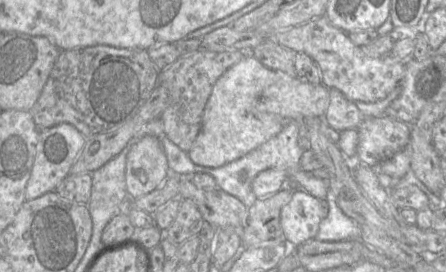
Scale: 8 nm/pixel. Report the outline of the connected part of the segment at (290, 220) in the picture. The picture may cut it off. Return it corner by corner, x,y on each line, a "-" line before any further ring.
302,189
294,190
292,198
280,214
280,224
284,233
284,241
290,247
297,247
316,237
322,221
320,200

